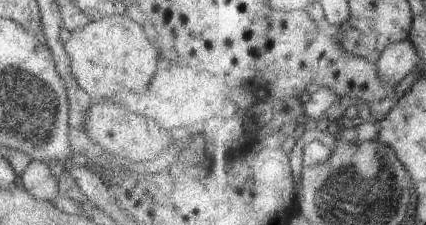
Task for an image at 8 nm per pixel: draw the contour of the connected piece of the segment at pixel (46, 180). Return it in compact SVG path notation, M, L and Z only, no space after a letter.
M40 160L31 161L22 172L22 186L34 198L51 201L58 198L59 185L57 184L55 171Z

